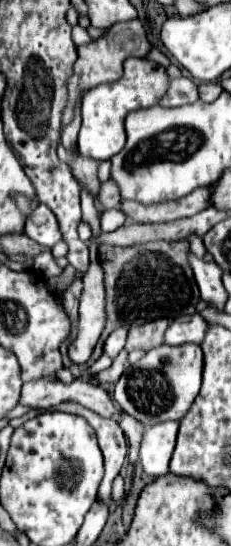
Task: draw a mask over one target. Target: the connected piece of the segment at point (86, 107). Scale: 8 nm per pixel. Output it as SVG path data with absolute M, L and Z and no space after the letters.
M137 57L127 59L125 73L119 81L103 83L83 95L81 101L83 123L79 131L79 153L95 161L111 159L125 145L125 127L123 127L125 115L135 109L147 109L151 105L157 105L159 99L165 95L165 91L167 91L167 75L161 65L149 59L137 59Z

